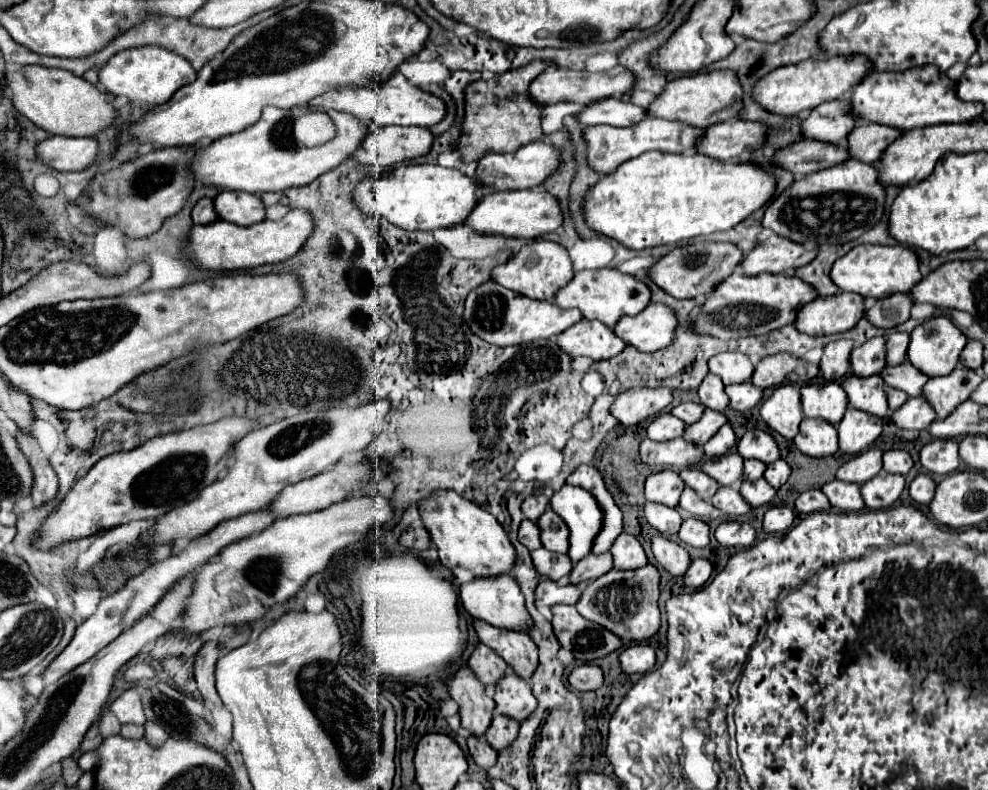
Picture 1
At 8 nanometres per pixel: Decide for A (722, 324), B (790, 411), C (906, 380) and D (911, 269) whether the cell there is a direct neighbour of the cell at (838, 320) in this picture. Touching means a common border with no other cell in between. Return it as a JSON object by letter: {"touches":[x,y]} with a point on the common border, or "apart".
{"A":{"touches":[801,308]},"B":"apart","C":"apart","D":{"touches":[853,293]}}

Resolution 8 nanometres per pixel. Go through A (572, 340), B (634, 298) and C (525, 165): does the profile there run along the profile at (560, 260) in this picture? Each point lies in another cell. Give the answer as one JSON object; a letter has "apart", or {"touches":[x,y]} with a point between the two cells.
{"A":"apart","B":{"touches":[563,286]},"C":"apart"}

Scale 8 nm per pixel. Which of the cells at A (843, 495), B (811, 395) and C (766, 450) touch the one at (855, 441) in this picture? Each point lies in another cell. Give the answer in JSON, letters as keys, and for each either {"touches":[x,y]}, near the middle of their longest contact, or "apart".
{"A":"apart","B":{"touches":[843,415]},"C":"apart"}

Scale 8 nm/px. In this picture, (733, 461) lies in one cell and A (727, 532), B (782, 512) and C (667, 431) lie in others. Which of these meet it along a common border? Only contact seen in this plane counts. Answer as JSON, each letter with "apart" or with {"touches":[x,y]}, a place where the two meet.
{"A":"apart","B":"apart","C":"apart"}

